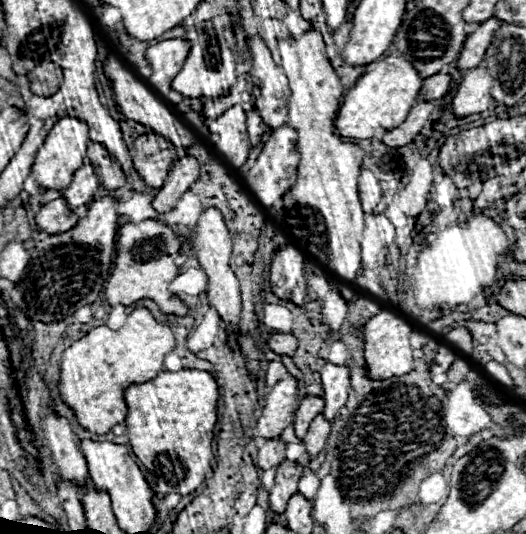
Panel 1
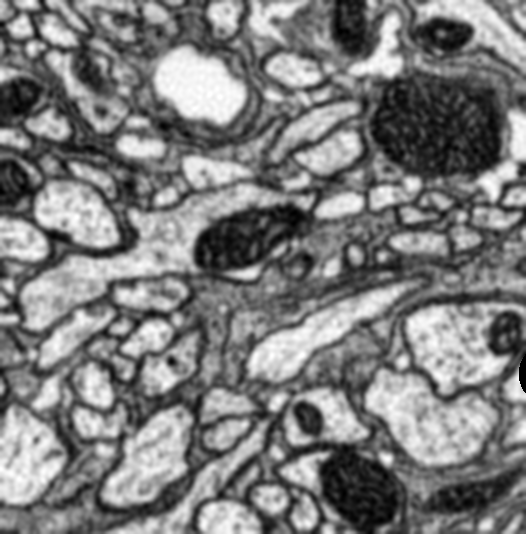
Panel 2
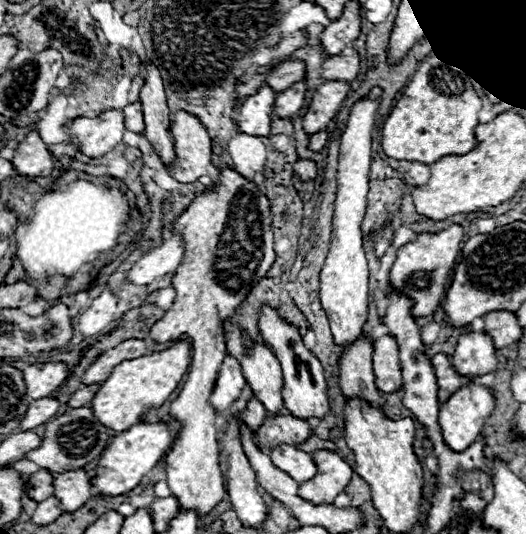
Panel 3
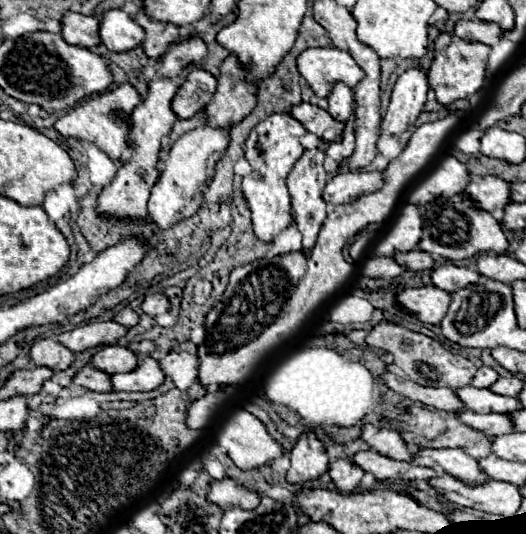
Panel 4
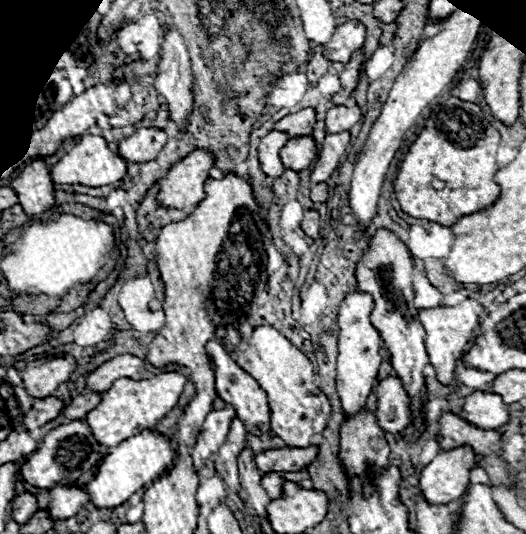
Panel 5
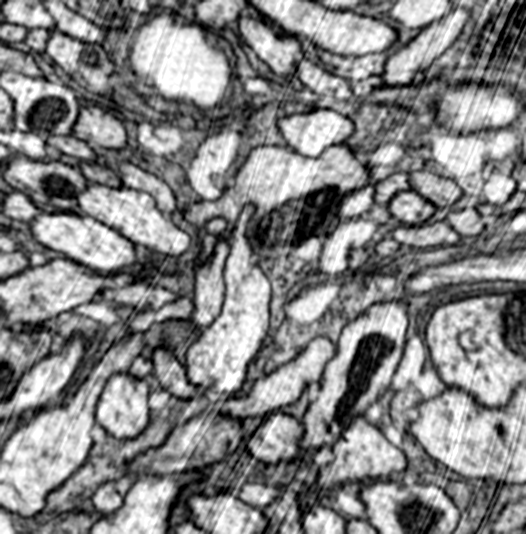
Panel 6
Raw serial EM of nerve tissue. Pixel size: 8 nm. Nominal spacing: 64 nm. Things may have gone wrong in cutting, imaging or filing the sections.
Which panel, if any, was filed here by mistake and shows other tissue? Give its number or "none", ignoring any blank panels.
none

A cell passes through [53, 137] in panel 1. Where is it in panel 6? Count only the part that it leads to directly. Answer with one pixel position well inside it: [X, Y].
[233, 521]

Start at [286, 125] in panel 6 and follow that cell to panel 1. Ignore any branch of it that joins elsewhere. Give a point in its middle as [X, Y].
[387, 353]

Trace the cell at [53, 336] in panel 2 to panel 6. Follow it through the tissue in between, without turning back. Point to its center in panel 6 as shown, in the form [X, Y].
[45, 383]

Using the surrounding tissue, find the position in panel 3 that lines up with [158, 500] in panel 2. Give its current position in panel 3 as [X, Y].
[419, 466]

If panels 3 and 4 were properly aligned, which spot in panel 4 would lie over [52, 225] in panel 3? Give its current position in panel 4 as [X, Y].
[329, 396]

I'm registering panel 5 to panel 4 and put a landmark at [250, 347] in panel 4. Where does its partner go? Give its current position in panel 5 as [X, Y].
[218, 242]

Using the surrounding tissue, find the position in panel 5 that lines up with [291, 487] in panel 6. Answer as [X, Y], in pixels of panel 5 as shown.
[442, 413]

